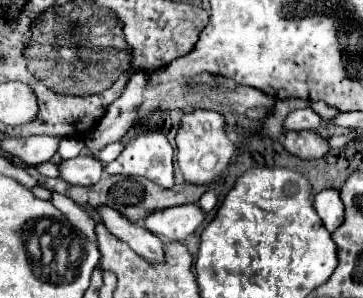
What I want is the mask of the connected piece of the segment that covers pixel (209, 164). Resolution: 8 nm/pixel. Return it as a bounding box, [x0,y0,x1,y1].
[177,110,235,184]

